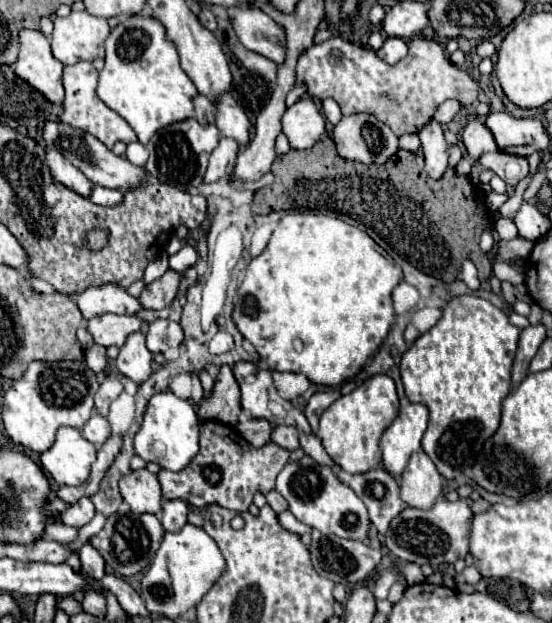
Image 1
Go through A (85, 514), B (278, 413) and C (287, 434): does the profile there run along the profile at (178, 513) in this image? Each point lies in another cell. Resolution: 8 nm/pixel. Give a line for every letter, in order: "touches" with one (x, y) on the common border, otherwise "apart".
A: apart
B: apart
C: apart

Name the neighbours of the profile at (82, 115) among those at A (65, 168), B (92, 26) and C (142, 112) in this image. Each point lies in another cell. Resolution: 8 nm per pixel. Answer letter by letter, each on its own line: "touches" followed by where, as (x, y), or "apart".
A: apart
B: touches (78, 60)
C: touches (112, 108)

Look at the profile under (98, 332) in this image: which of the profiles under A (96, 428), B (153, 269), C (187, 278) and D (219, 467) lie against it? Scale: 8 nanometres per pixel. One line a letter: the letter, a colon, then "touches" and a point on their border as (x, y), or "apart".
A: apart
B: apart
C: apart
D: apart

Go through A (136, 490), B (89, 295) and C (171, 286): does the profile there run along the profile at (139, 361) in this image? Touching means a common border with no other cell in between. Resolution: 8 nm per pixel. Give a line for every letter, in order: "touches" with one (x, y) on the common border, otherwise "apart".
A: apart
B: apart
C: apart

